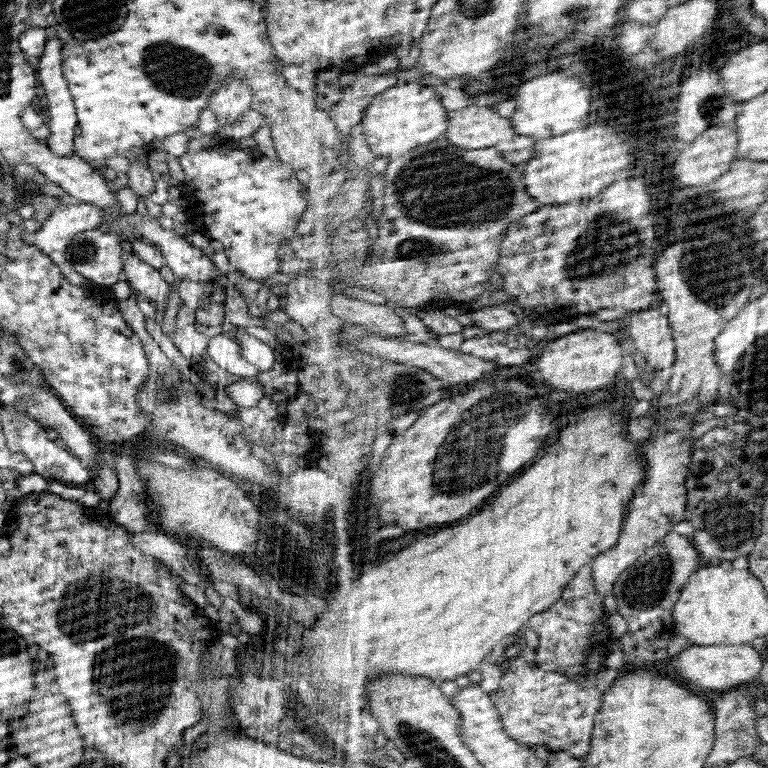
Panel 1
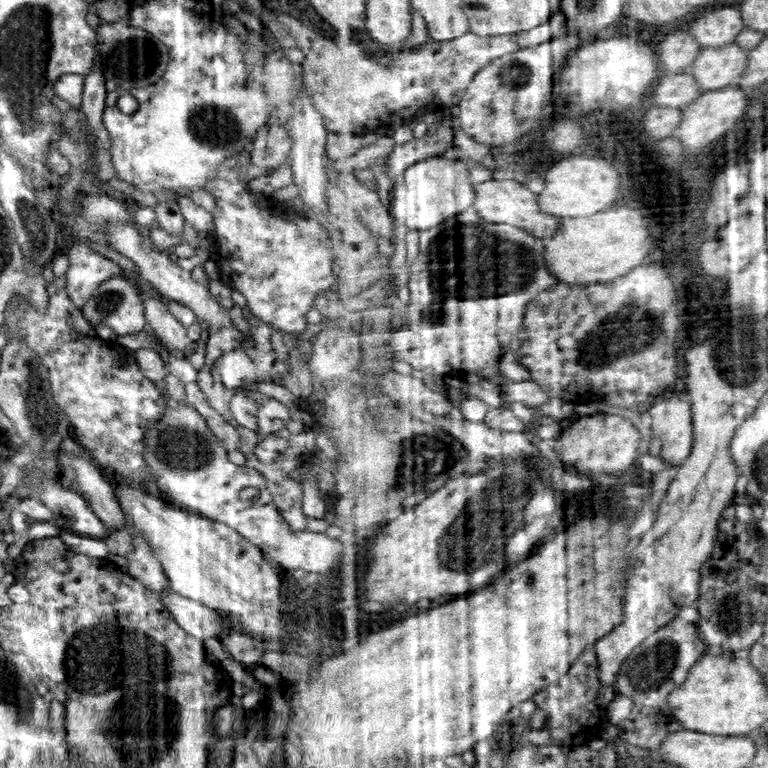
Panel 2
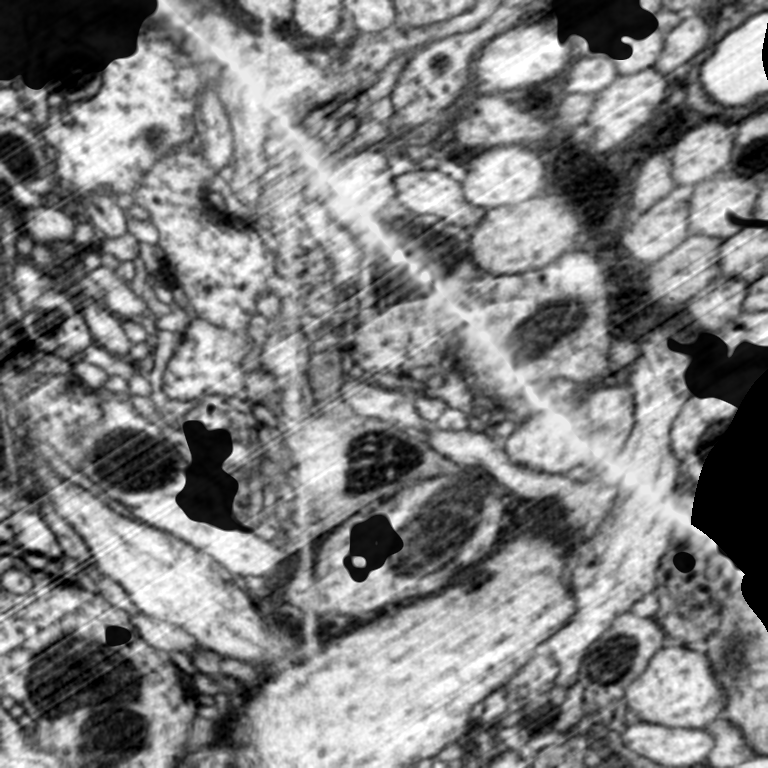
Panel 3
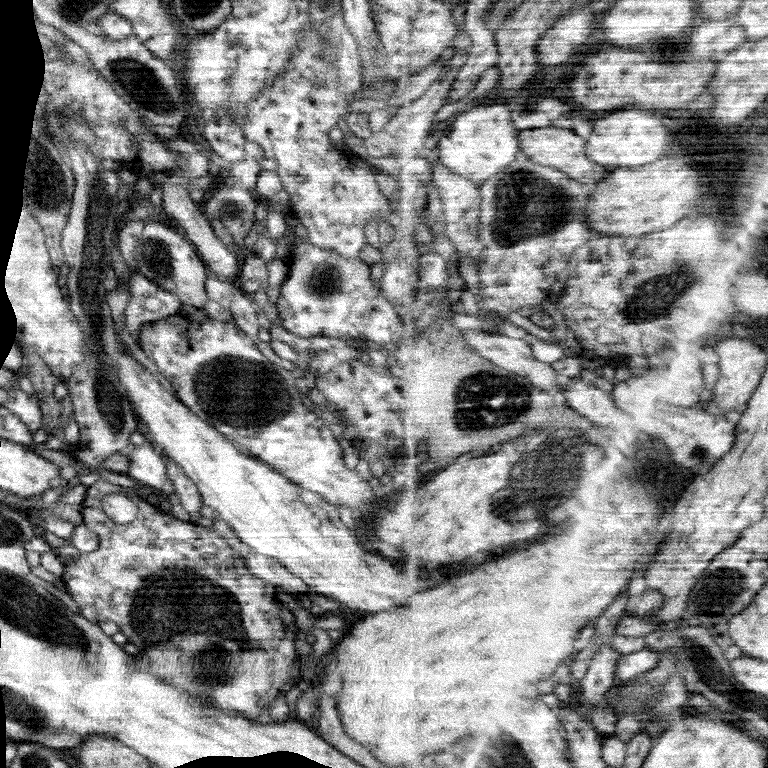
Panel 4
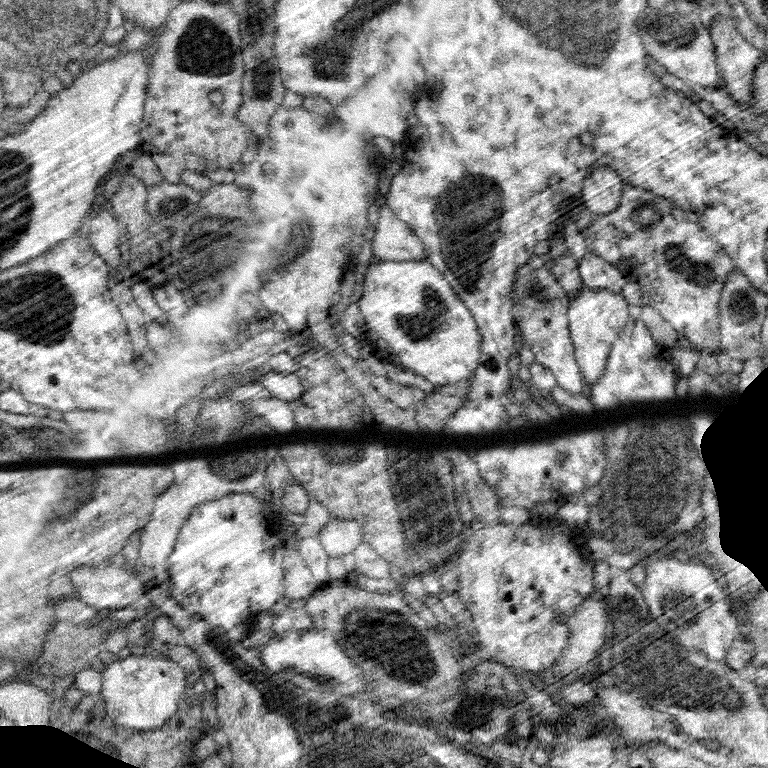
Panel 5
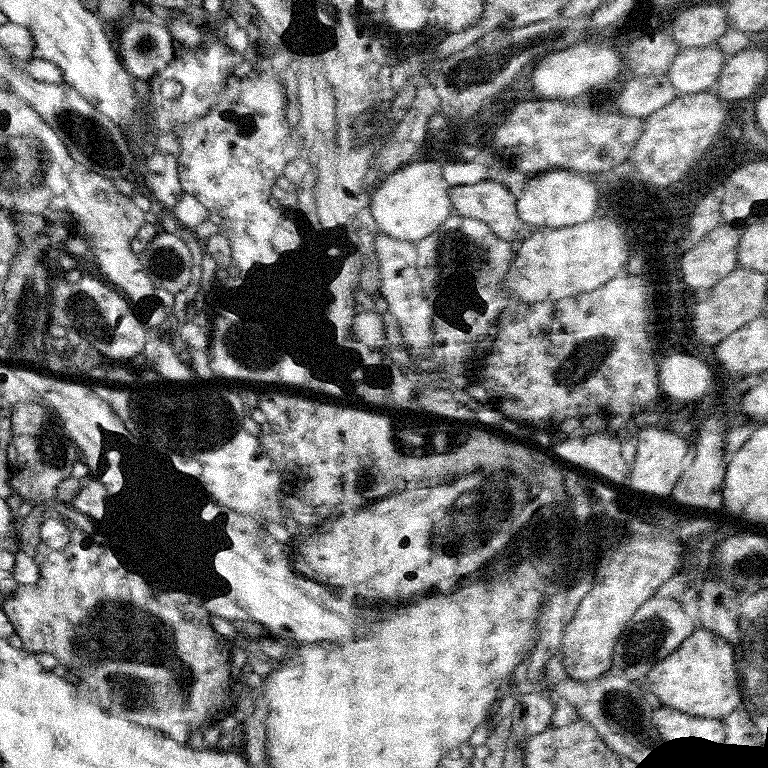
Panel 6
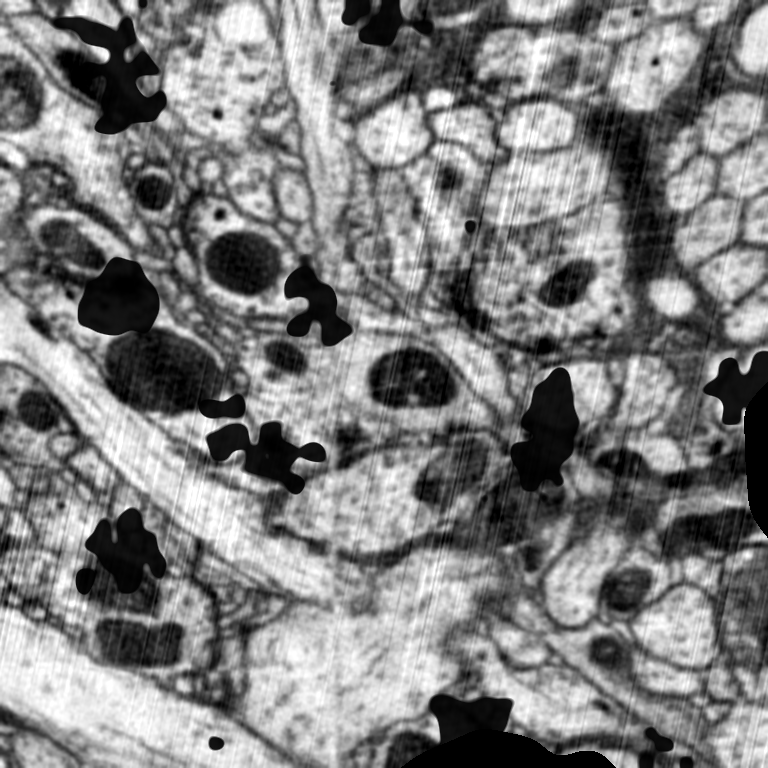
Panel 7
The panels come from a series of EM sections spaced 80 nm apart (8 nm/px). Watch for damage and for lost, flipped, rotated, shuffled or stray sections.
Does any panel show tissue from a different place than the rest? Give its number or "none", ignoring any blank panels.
5

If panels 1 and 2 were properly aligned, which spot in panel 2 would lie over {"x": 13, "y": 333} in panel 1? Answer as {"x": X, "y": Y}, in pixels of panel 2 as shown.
{"x": 35, "y": 378}

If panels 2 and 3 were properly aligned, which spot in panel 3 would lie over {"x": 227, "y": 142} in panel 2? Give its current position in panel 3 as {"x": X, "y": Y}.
{"x": 167, "y": 153}

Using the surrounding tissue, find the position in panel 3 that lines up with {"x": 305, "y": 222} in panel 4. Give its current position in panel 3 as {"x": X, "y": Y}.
{"x": 190, "y": 287}

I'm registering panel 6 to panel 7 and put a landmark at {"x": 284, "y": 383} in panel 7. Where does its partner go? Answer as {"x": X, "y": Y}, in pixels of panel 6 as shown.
{"x": 302, "y": 426}

